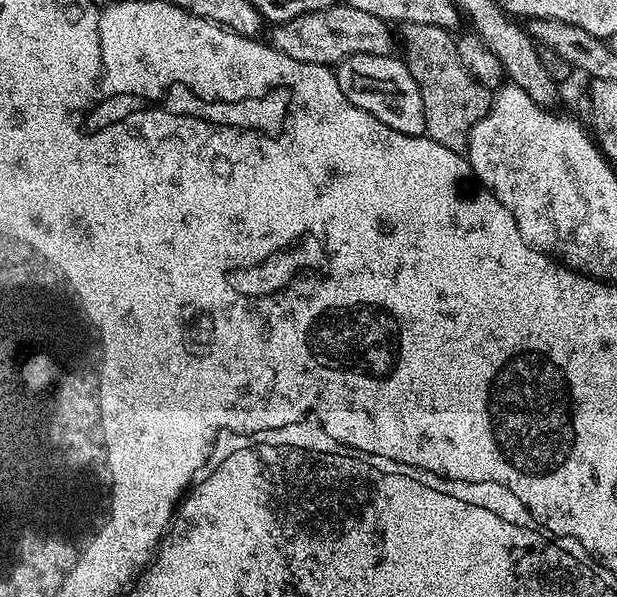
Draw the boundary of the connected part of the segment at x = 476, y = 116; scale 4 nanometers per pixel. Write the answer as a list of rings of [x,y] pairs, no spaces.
[[[406,24],[399,31],[399,43],[400,40],[404,43],[402,59],[418,86],[418,94],[422,94],[425,133],[438,142],[438,146],[463,153],[468,147],[468,135],[472,133],[473,126],[491,108],[493,93],[483,88],[466,70],[466,66],[462,66],[453,33],[449,29]]]

